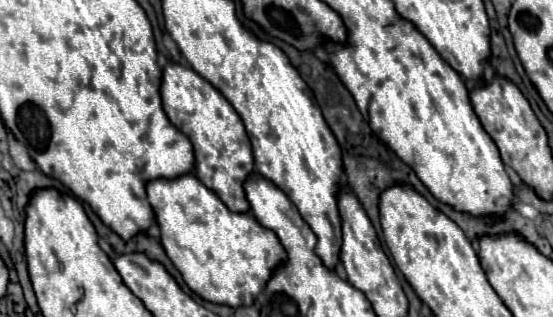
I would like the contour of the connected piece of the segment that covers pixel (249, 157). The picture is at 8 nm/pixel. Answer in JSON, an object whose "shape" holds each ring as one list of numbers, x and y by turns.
{"shape":[[169,63,163,71,161,83,163,109,169,121,191,139,195,151,195,175,209,187,219,199,235,213,247,213,249,203,245,197,243,183,255,173,253,151,249,135,237,111,227,103,227,99,193,69,177,63]]}

